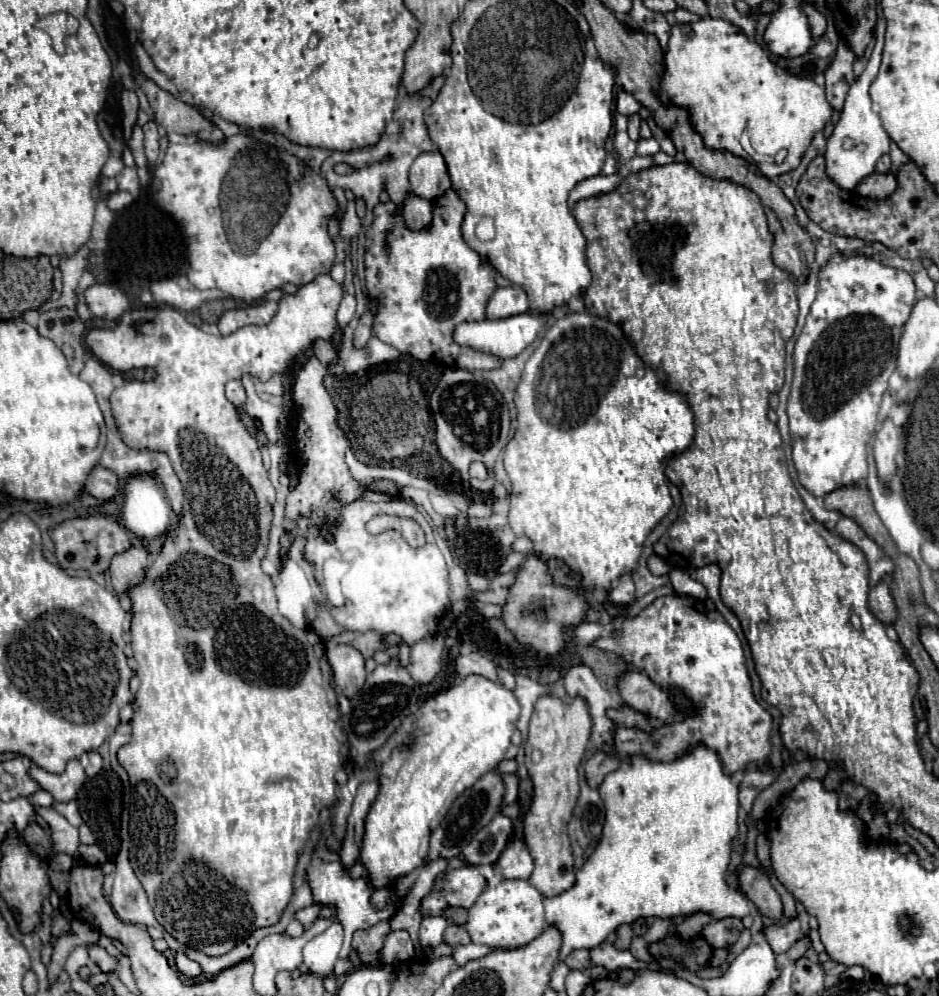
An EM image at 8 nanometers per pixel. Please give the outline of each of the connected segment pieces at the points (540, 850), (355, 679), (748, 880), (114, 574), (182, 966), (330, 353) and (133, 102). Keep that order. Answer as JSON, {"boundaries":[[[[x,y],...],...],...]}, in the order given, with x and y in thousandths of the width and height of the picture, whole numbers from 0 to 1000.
{"boundaries":[[[[578,698],[570,706],[565,720],[563,742],[559,746],[559,768],[568,782],[568,804],[559,816],[559,846],[570,862],[570,872],[563,883],[572,895],[580,901],[595,899],[612,887],[608,846],[604,840],[604,826],[608,822],[612,804],[617,800],[617,776],[614,770],[623,758],[629,740],[629,718],[627,708],[621,700],[595,702]]],[[[348,648],[348,662],[355,670],[359,694],[367,700],[376,700],[391,682],[389,662],[384,654],[374,648]]],[[[791,870],[787,877],[789,883],[789,893],[804,907],[810,919],[832,925],[834,923],[834,909],[827,899],[827,895],[821,891],[817,879],[810,872],[804,870]]],[[[148,545],[140,547],[135,553],[120,559],[116,573],[120,589],[127,597],[135,595],[135,591],[142,589],[142,585],[150,585],[150,577],[154,577],[157,569],[157,559],[159,559],[157,551]]],[[[188,957],[186,965],[188,965],[188,973],[191,973],[191,977],[195,977],[195,979],[199,979],[199,981],[210,981],[210,979],[214,977],[212,967],[206,965],[206,963],[201,963],[197,957]]],[[[339,341],[333,346],[334,356],[347,368],[355,368],[362,363],[362,358],[351,342]]],[[[132,90],[129,93],[129,106],[131,109],[131,133],[135,142],[145,124],[146,113],[148,111],[148,101],[145,93],[140,90]]]]}

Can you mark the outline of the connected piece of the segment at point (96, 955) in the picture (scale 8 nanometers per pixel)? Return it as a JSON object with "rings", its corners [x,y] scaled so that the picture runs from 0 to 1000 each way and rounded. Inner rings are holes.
{"rings":[[[97,951],[97,953],[95,953],[95,959],[97,959],[97,963],[108,971],[110,977],[122,977],[122,975],[125,975],[125,963],[118,961],[112,953],[108,953],[108,951]]]}

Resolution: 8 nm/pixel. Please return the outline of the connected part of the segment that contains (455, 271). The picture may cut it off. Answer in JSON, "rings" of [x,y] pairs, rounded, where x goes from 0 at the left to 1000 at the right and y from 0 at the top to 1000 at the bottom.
{"rings":[[[478,190],[461,202],[459,224],[440,232],[431,226],[421,204],[404,204],[397,212],[399,220],[389,234],[389,288],[393,302],[401,306],[397,334],[408,344],[446,362],[463,362],[476,370],[517,372],[534,368],[536,360],[491,348],[480,338],[489,324],[519,320],[517,310],[529,290],[525,268],[491,236],[495,214],[497,206]]]}

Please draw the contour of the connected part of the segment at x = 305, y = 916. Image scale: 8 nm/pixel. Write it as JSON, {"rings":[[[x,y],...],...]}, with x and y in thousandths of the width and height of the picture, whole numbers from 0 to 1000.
{"rings":[[[329,909],[329,911],[325,911],[325,913],[318,913],[316,917],[314,917],[314,923],[323,929],[323,931],[329,931],[335,923],[338,923],[338,915],[342,913],[342,909]]]}

